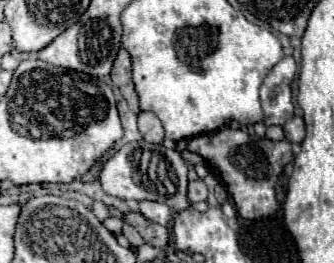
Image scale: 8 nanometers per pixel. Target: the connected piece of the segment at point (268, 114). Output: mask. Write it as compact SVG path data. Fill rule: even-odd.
M285 56L265 78L261 86L261 104L265 114L265 124L283 126L289 118L293 118L293 98L291 98L291 82L295 78L297 64L293 56Z

